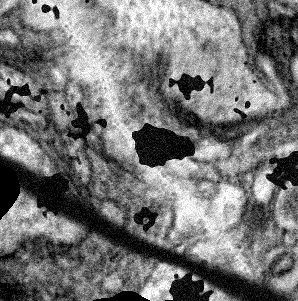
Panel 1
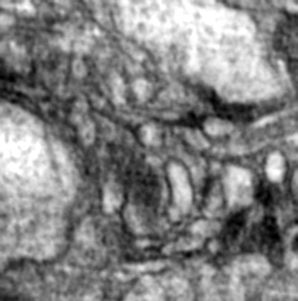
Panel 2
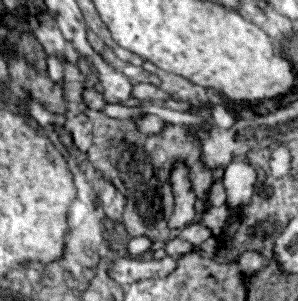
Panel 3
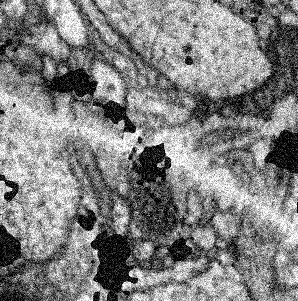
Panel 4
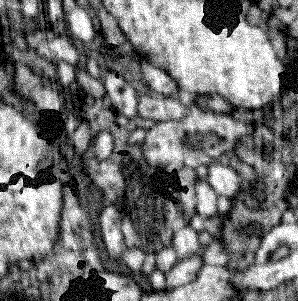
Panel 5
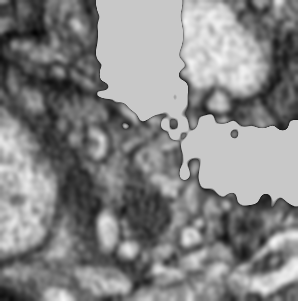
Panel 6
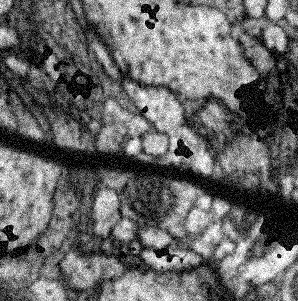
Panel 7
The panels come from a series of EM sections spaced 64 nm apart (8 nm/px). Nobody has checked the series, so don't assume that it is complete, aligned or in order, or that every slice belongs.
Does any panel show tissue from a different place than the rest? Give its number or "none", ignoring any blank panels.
none

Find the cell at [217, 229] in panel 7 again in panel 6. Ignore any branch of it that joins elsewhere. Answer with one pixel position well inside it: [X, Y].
[196, 261]

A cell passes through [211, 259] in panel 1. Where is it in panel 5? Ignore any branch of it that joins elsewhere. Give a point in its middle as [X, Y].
[186, 243]

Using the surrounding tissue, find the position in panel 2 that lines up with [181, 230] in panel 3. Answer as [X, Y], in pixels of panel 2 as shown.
[184, 225]

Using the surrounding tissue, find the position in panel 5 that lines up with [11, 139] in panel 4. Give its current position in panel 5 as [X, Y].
[5, 143]

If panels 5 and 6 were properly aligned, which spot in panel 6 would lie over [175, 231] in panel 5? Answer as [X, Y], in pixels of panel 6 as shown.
[179, 226]

